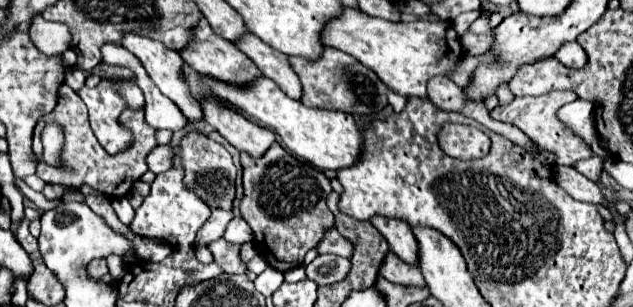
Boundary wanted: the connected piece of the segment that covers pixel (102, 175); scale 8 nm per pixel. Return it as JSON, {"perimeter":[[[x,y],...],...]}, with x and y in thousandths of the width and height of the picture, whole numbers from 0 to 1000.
{"perimeter":[[[98,277],[95,283],[95,309],[92,309],[92,342],[82,368],[70,375],[57,420],[54,420],[54,466],[51,485],[54,498],[66,492],[66,466],[63,466],[63,433],[76,401],[92,401],[101,420],[101,472],[98,472],[98,511],[95,511],[95,544],[82,544],[73,531],[60,531],[57,544],[57,570],[70,590],[70,596],[98,596],[98,603],[142,603],[155,622],[164,622],[174,642],[199,642],[209,622],[209,603],[234,557],[231,537],[231,505],[237,498],[237,485],[246,479],[246,446],[240,414],[231,407],[227,394],[227,362],[224,355],[196,355],[190,375],[190,407],[196,420],[202,420],[209,433],[209,472],[183,505],[174,505],[171,492],[164,492],[164,479],[155,466],[152,440],[142,420],[139,401],[139,355],[133,342],[133,329],[107,283]]]}

